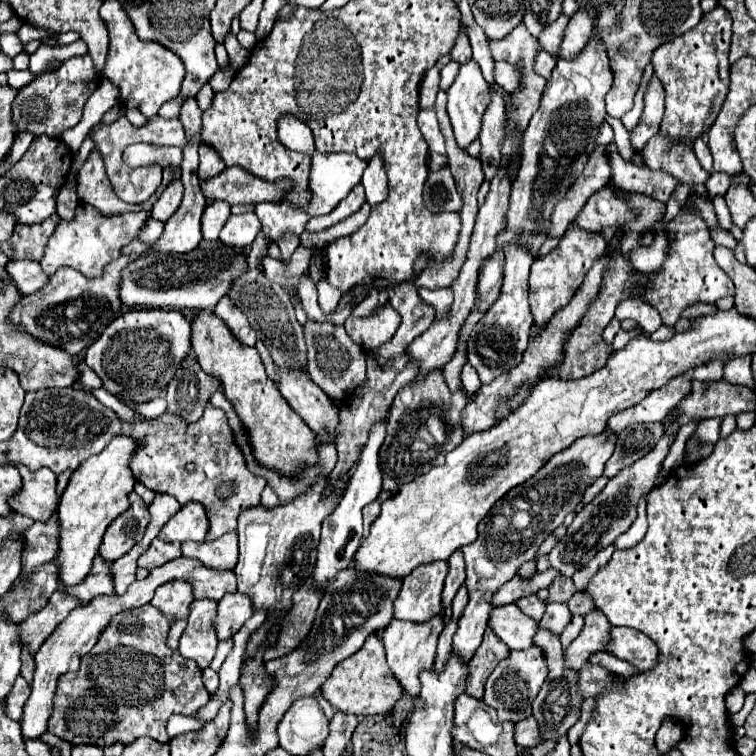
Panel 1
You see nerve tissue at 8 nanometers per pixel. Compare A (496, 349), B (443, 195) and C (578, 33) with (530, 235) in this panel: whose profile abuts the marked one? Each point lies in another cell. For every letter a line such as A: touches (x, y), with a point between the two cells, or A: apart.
A: touches (522, 246)
B: apart
C: touches (579, 52)

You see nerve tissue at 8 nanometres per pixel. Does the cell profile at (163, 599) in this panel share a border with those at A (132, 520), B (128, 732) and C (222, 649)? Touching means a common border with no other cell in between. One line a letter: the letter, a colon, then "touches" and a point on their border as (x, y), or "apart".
A: apart
B: touches (162, 611)
C: apart

